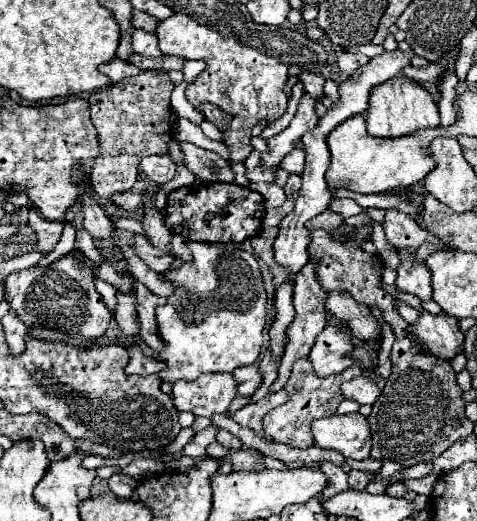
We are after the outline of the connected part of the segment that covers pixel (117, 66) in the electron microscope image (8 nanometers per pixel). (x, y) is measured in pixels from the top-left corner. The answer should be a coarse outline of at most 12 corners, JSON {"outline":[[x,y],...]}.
{"outline":[[120,59],[100,65],[100,71],[112,83],[146,70]]}

